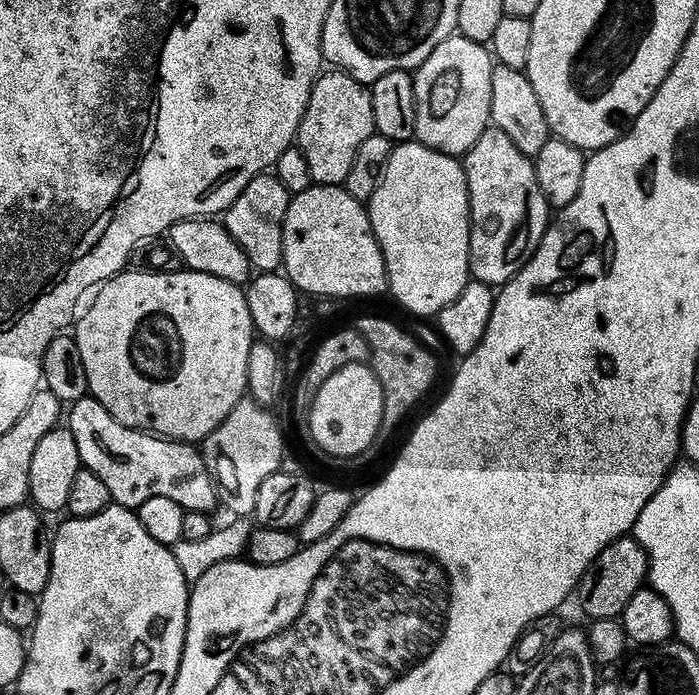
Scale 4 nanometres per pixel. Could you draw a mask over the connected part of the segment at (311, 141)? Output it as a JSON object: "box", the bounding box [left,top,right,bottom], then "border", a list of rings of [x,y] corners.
{"box":[295,70,376,185],"border":[[[324,70],[312,83],[306,110],[296,131],[295,147],[302,150],[310,178],[314,184],[343,185],[358,146],[376,131],[371,91],[356,81],[348,72]]]}

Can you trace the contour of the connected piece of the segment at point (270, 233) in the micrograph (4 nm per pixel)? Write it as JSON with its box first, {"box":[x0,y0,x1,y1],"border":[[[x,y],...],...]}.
{"box":[222,171,290,273],"border":[[[271,171],[259,172],[230,202],[230,206],[222,213],[222,223],[230,238],[242,246],[242,254],[246,254],[249,265],[257,273],[274,272],[283,265],[282,258],[282,226],[286,222],[286,210],[290,194],[282,182]]]}

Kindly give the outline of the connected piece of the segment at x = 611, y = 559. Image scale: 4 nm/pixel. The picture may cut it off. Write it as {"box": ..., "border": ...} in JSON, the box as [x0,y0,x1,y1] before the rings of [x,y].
{"box":[578,535,648,622],"border":[[[631,535],[619,536],[612,540],[594,558],[594,562],[584,572],[578,585],[580,608],[593,621],[605,622],[611,616],[619,617],[626,602],[634,598],[639,588],[645,587],[648,578],[648,556],[642,546]]]}

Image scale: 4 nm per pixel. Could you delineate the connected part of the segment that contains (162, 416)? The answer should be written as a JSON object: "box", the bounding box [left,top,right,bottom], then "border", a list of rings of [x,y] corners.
{"box":[74,270,254,444],"border":[[[191,270],[179,272],[132,271],[122,271],[99,285],[95,289],[94,295],[96,297],[93,298],[92,305],[85,312],[83,309],[75,321],[74,335],[78,354],[82,357],[82,366],[86,369],[89,395],[102,402],[102,406],[109,410],[110,414],[123,425],[138,428],[140,431],[150,431],[155,435],[163,436],[165,439],[174,439],[191,444],[203,441],[209,433],[219,426],[237,402],[243,399],[247,391],[248,359],[250,358],[250,346],[254,343],[254,329],[250,310],[246,306],[244,288],[239,284],[226,282],[222,278],[214,278],[214,274],[202,274]]]}

